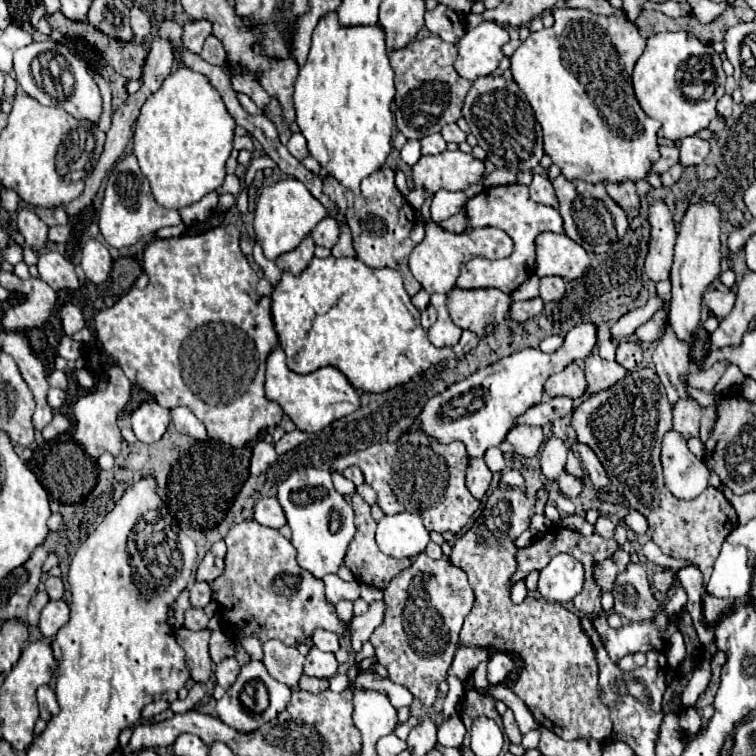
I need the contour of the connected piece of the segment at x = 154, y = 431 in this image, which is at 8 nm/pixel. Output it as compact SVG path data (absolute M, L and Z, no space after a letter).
M156 401L142 403L132 413L132 431L144 443L160 441L160 437L166 433L168 423L170 423L170 411L160 407Z

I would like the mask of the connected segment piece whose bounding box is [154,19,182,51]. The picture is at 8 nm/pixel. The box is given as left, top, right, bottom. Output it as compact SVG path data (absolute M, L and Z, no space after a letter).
M162 19L160 23L154 23L156 35L158 37L166 37L170 41L174 41L174 51L180 49L180 37L182 37L182 25L176 19Z

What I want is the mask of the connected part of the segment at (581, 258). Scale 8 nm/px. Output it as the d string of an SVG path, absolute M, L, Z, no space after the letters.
M542 233L536 239L536 273L540 277L558 275L568 281L578 279L590 267L590 257L582 245L564 233Z

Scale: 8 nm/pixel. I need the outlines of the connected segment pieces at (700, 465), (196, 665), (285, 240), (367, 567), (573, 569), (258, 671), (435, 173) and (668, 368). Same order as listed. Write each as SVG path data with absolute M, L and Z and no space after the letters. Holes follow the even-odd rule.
M668 431L662 441L662 469L666 487L680 499L694 499L708 487L708 469L704 461L696 459L686 441Z
M178 629L176 641L186 651L186 667L194 681L206 683L212 675L212 659L208 653L208 629L202 631L190 631L190 629Z
M284 179L278 181L272 187L260 189L258 201L256 201L256 213L254 213L254 233L256 241L262 245L262 251L268 259L276 259L282 253L288 253L300 245L300 241L312 233L312 229L326 217L324 205L312 197L312 193L306 189L304 183L296 179Z
M358 493L350 501L356 513L356 535L348 545L344 565L354 573L358 583L386 589L392 577L400 573L398 561L378 549L374 541L376 521L370 515L370 505Z
M556 555L540 571L538 591L548 601L568 603L584 587L584 567L572 555Z
M250 661L248 665L242 667L236 683L226 691L226 695L216 703L216 715L222 723L230 725L232 729L240 731L240 733L252 733L256 731L258 727L262 727L264 723L268 723L270 719L274 719L280 711L286 709L290 701L290 689L276 681L274 677L270 677L270 673L266 671L264 663L262 661ZM258 689L266 689L266 693L270 695L268 697L268 703L262 699L262 705L260 705L260 699L258 699Z
M462 151L426 155L412 167L414 185L422 187L428 195L434 195L438 189L462 191L474 183L480 183L482 175L484 163Z
M666 325L652 361L662 385L666 387L666 395L672 405L678 399L690 399L688 387L684 383L684 375L688 373L688 365L690 365L688 353L690 353L688 343L680 341L670 329L670 325Z

